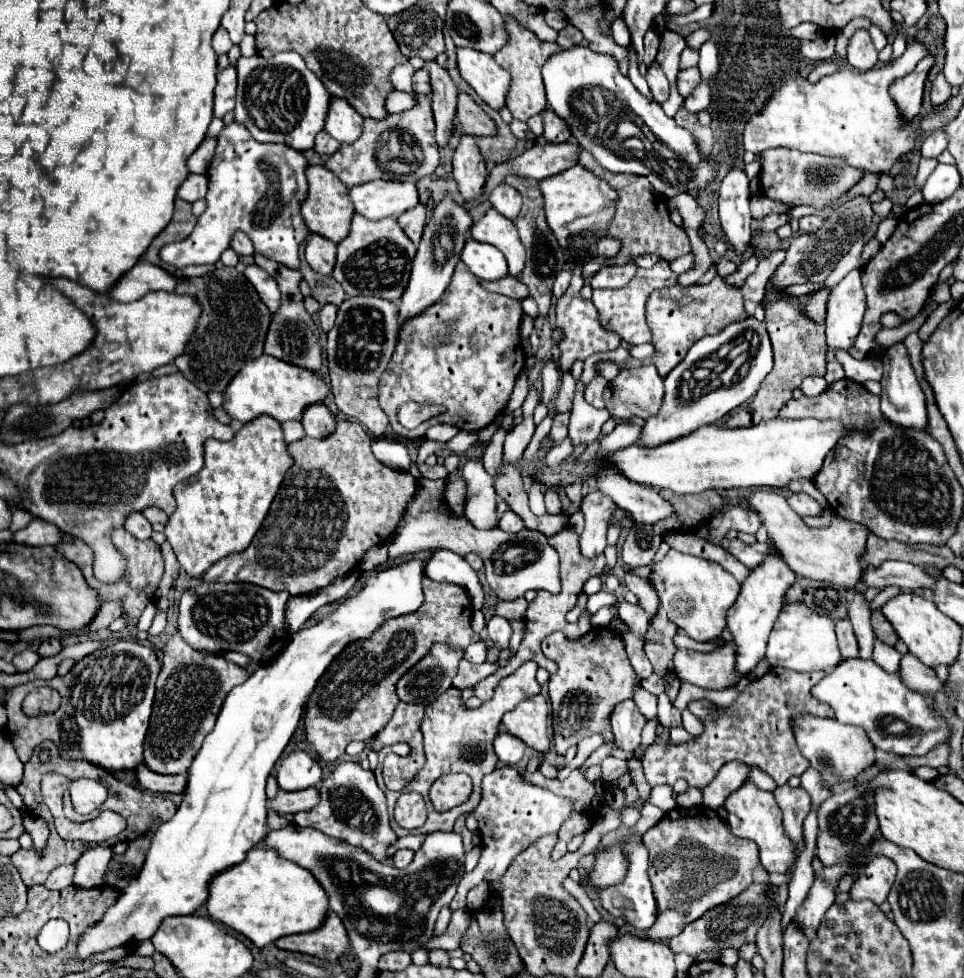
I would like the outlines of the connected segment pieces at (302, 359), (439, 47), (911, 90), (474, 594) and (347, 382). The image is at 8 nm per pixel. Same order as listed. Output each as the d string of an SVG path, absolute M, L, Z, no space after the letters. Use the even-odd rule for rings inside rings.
M255 255L255 263L265 269L279 285L281 289L281 307L279 311L273 315L271 319L271 325L269 325L269 331L267 331L267 339L265 339L265 353L267 355L273 355L281 361L287 361L291 365L297 365L297 367L305 367L317 375L321 375L321 367L323 367L323 347L321 343L317 341L317 337L313 335L311 331L311 315L305 311L303 307L303 295L299 291L299 281L303 279L299 271L295 269L289 269L289 267L283 267L281 263L275 263L263 255Z
M413 5L411 9L405 9L403 13L387 19L387 23L399 43L401 53L407 59L421 57L425 61L431 61L445 51L441 33L443 21L431 9Z
M925 57L917 63L915 71L907 73L903 79L897 79L889 91L891 97L895 99L895 105L899 107L903 119L907 119L907 123L919 113L921 109L921 97L923 97L923 85L927 79L927 73L933 65L931 57Z
M435 549L427 561L425 571L433 581L449 581L449 583L455 583L467 589L467 593L471 595L473 607L481 609L483 595L485 595L481 581L461 555L449 549Z
M349 297L339 307L335 327L327 333L325 351L335 405L345 415L353 415L355 421L363 423L375 439L381 439L389 425L377 401L377 383L397 345L397 311L397 303L379 297Z

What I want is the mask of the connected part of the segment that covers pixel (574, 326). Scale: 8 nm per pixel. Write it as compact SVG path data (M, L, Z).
M581 269L573 273L573 279L571 279L571 285L569 289L565 291L563 297L557 299L557 329L561 331L561 339L557 343L561 355L559 355L559 369L561 371L569 371L571 365L575 361L583 361L587 359L589 355L595 355L595 353L607 353L607 351L615 351L621 341L619 341L619 335L615 335L613 331L607 331L601 323L599 323L599 315L595 311L595 305L591 299L583 299L581 297L581 285L583 285L583 277L581 277Z

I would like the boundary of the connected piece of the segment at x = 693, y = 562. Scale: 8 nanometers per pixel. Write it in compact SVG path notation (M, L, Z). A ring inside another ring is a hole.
M671 549L661 561L653 563L649 583L667 611L667 617L695 641L709 641L725 629L727 609L735 603L741 587L719 563L675 549Z

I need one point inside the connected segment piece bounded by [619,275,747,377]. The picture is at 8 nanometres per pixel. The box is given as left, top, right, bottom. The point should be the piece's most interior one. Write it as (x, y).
(679, 316)

